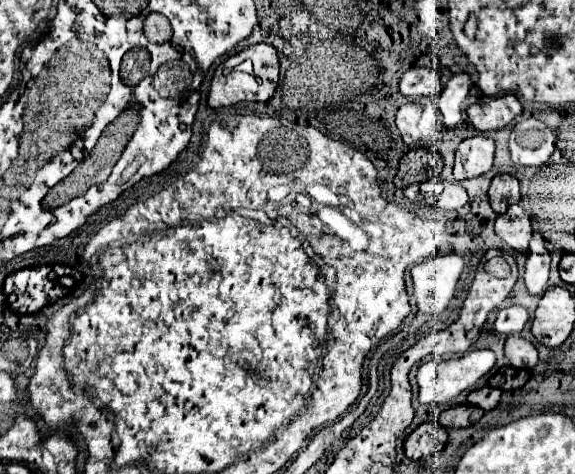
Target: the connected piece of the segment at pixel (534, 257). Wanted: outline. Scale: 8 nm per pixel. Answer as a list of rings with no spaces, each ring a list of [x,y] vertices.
[[[537,243],[537,249],[529,249],[525,263],[525,285],[531,295],[543,295],[549,281],[549,263],[551,255],[543,243]]]

